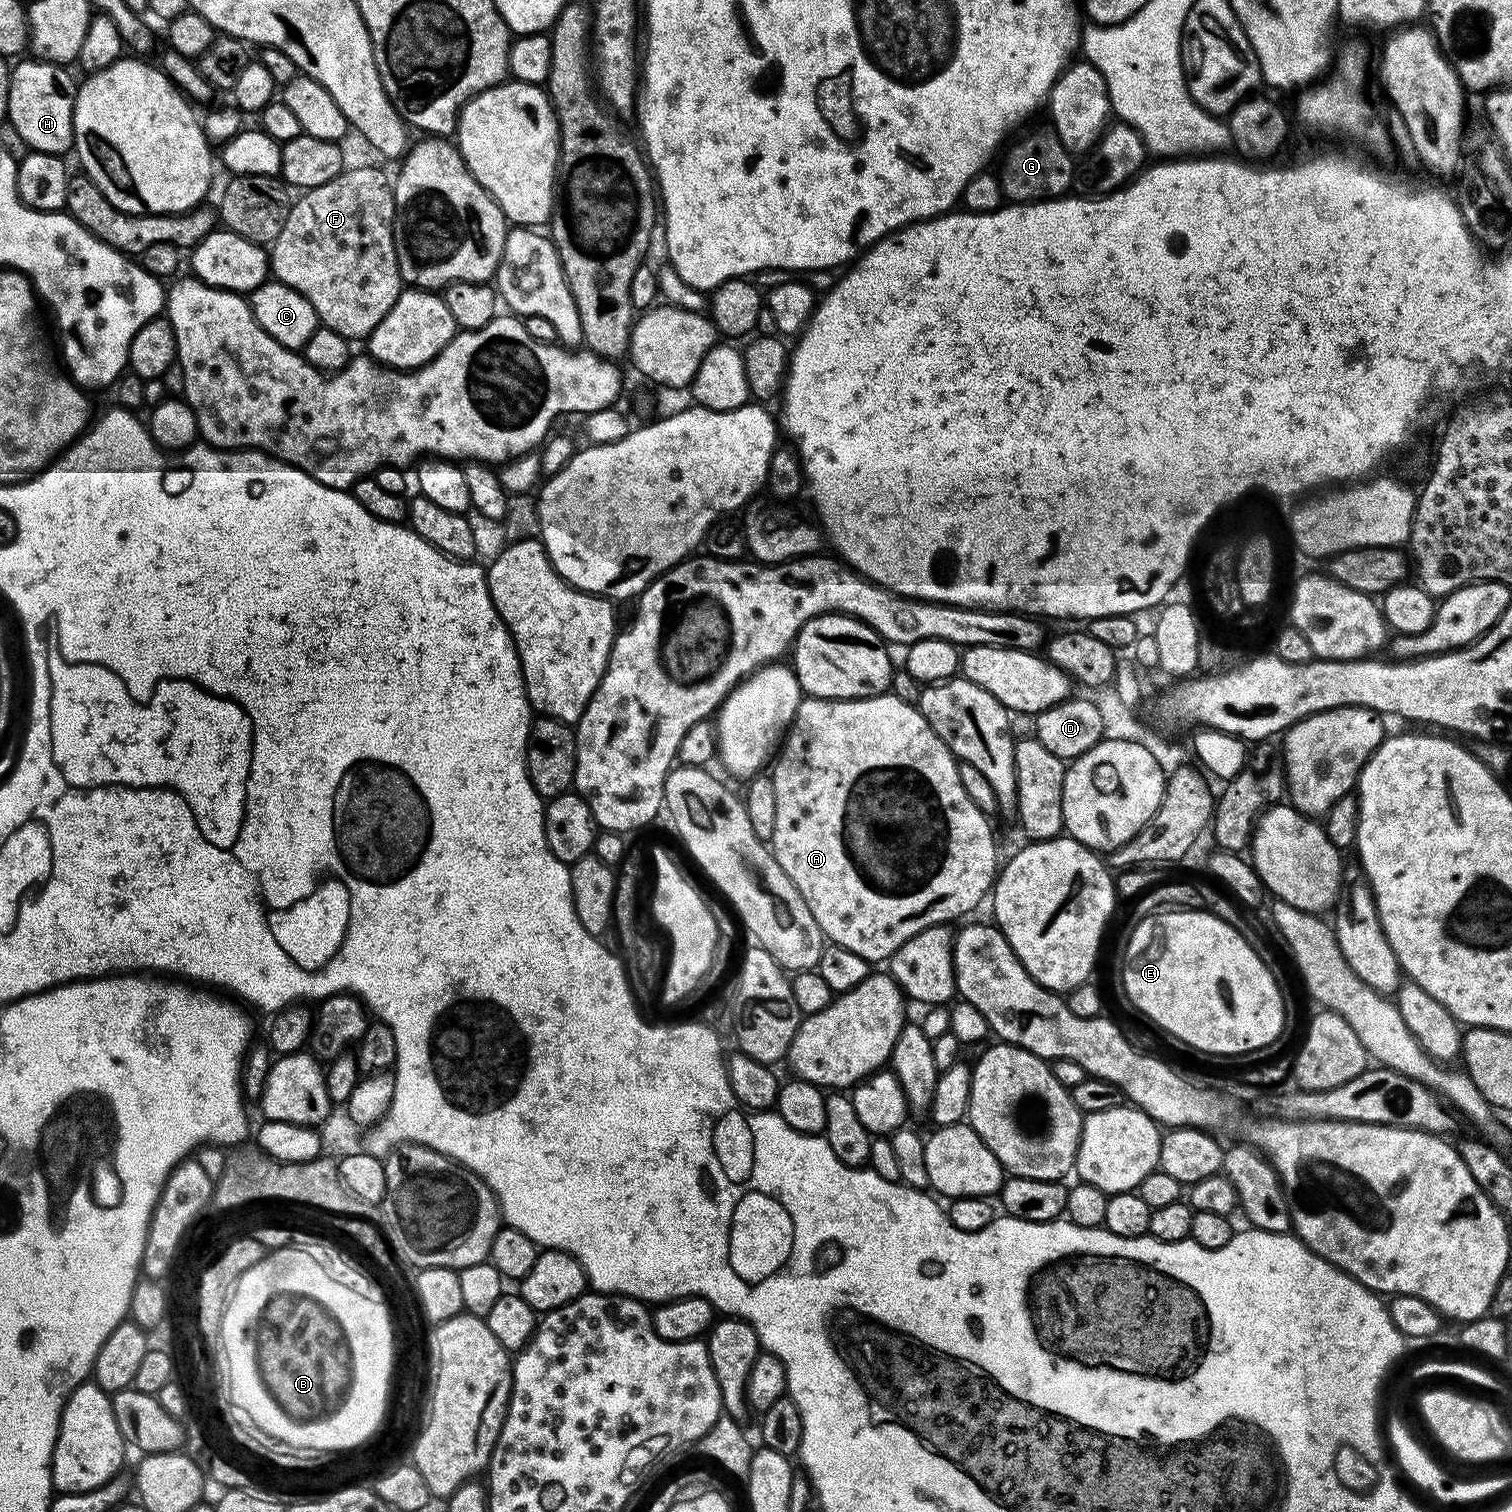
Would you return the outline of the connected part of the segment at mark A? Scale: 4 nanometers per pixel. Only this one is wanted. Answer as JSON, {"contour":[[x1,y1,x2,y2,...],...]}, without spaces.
{"contour":[[895,694,871,696,870,698,862,698,861,700,813,700,811,698,804,698,801,699,796,716,793,718,786,735,783,737,782,746,783,744,784,749,781,750,780,757,777,758,772,772,770,771,770,779,772,781,772,822,770,825,772,840,770,839,770,847,772,849,772,856,778,862,778,866,782,866,782,870,786,870,786,878,790,878,790,882,794,882,794,886,798,890,798,894,802,894,806,906,810,906,810,914,814,914,820,931,824,933,831,943,838,946,846,946,846,950,854,950,854,954,858,954,870,962,876,962,876,960,887,961,892,953,899,950,914,934,918,934,921,928,953,922,952,920,958,919,959,916,964,916,967,912,974,911,979,906,980,899,984,895,985,899,993,891,994,881,998,875,998,863,996,864,996,840,992,837,992,824,984,817,983,810,972,801,972,796,968,793,968,788,964,785,963,778,960,777,961,765,958,763,956,757,952,755,952,752,946,746,946,742,942,742,942,738,930,726,930,722,926,722,926,718,920,713,919,707,915,703,898,698]]}

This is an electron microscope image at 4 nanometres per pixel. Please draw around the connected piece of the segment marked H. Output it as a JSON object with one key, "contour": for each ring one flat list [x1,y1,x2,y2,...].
{"contour":[[31,59,12,68,7,123,12,124,13,130,28,143,31,151,64,154,74,144,72,115,76,105,77,81,72,81,67,67]]}

